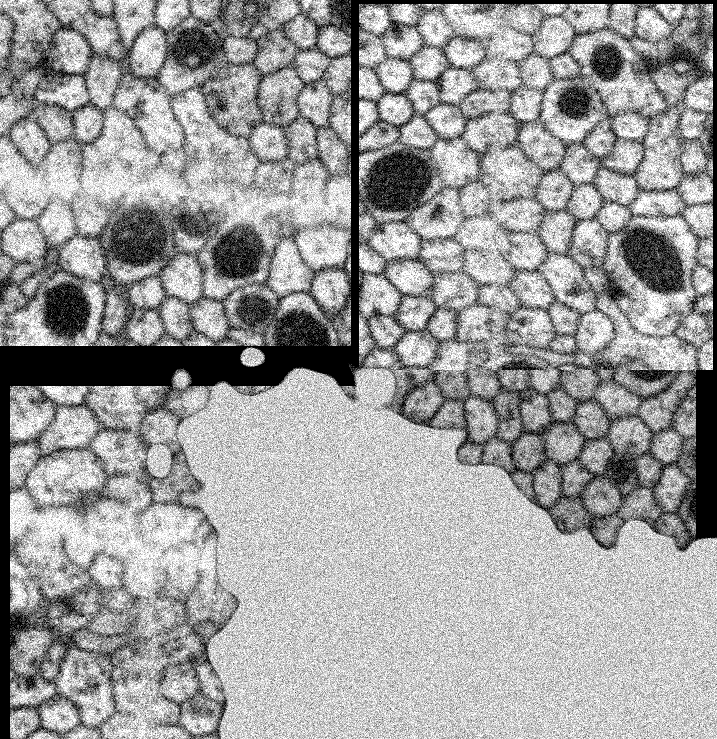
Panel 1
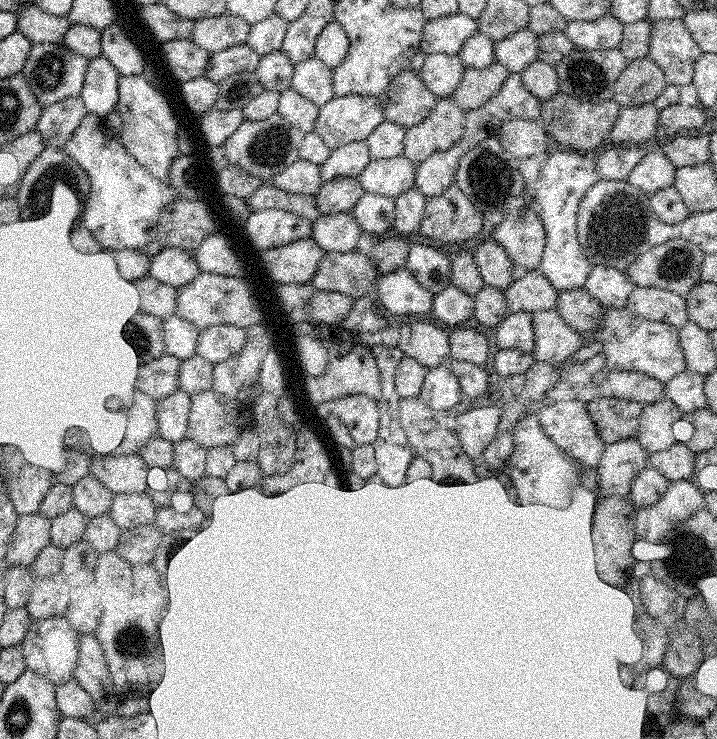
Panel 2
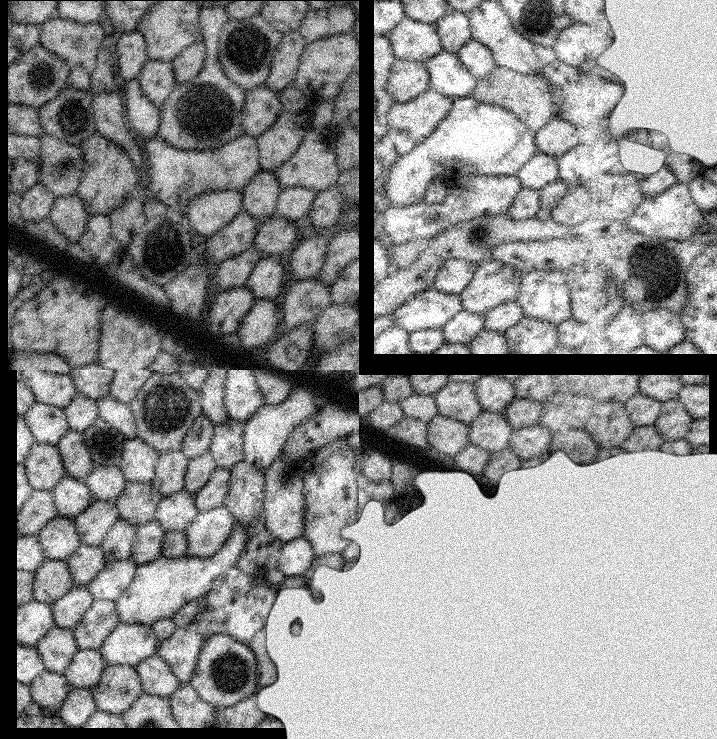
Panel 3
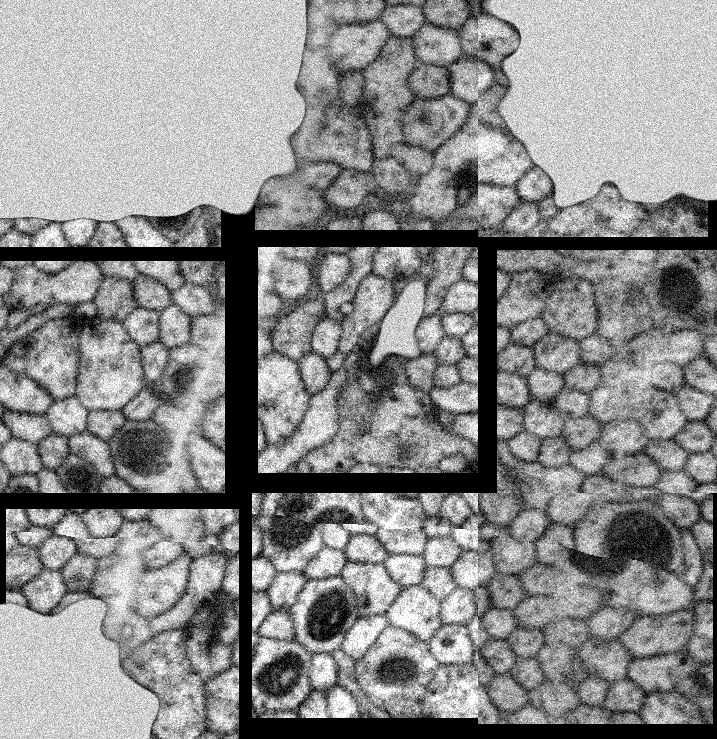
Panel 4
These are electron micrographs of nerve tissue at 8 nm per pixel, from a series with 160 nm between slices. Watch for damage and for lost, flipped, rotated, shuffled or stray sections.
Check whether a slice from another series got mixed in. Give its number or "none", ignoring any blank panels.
none

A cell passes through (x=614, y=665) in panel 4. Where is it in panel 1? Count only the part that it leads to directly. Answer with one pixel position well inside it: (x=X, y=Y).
(x=409, y=279)

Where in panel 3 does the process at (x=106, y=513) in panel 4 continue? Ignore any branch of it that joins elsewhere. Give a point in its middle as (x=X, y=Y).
(x=104, y=483)

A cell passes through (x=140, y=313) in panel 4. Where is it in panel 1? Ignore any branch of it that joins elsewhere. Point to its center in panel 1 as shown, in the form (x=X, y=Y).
(x=209, y=316)

